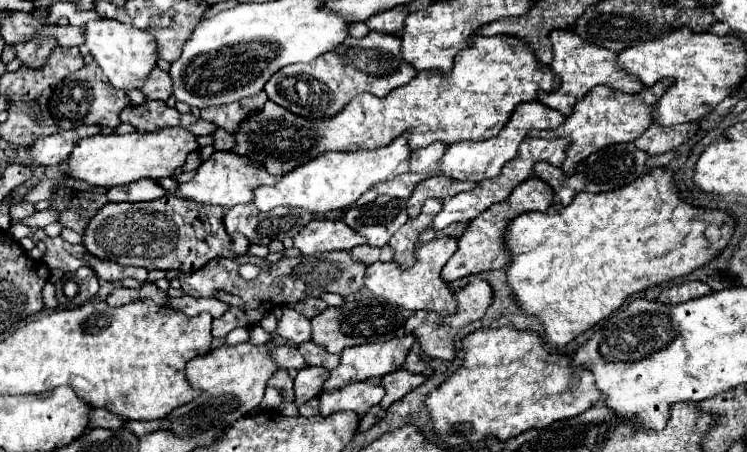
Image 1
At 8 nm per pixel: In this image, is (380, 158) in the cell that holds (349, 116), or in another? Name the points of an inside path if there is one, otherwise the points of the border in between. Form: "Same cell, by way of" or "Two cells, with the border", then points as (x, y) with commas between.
Two cells, with the border (314, 160), (316, 160), (316, 157), (324, 156), (324, 153), (332, 151), (354, 152), (381, 149), (404, 133), (409, 135), (408, 147), (411, 152)

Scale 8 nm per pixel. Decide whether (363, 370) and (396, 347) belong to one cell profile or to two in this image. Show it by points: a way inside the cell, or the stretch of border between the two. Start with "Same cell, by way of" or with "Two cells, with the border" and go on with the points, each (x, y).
Same cell, by way of (384, 362)

